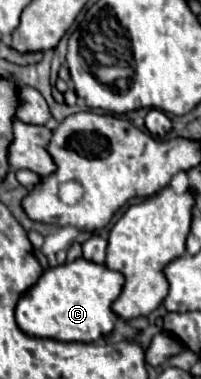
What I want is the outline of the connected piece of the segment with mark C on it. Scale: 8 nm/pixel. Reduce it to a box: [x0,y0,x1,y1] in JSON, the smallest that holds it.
[16,257,124,343]

